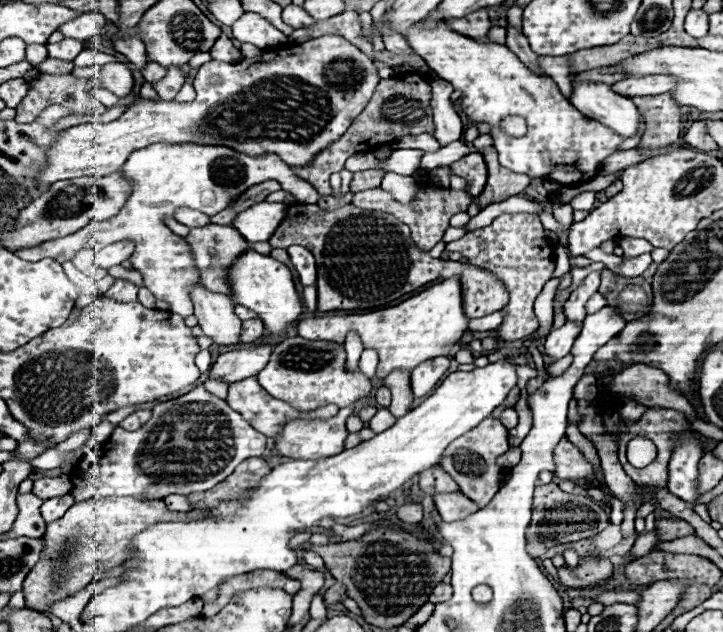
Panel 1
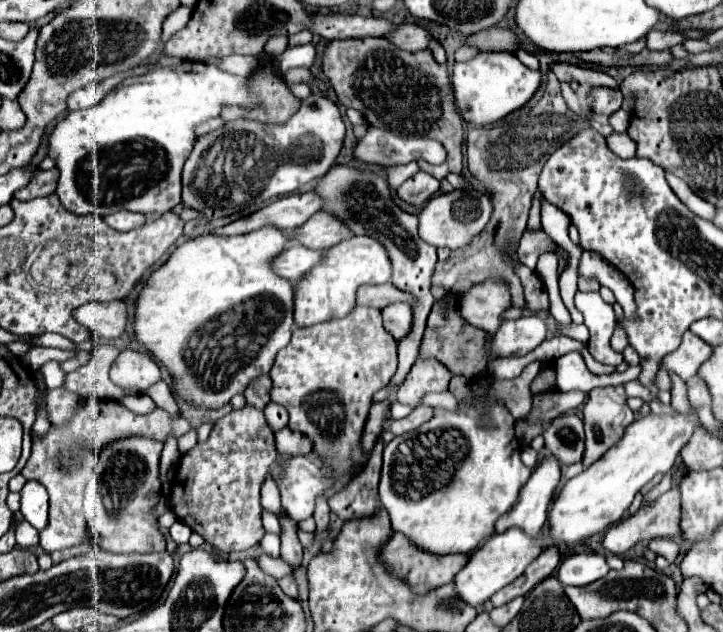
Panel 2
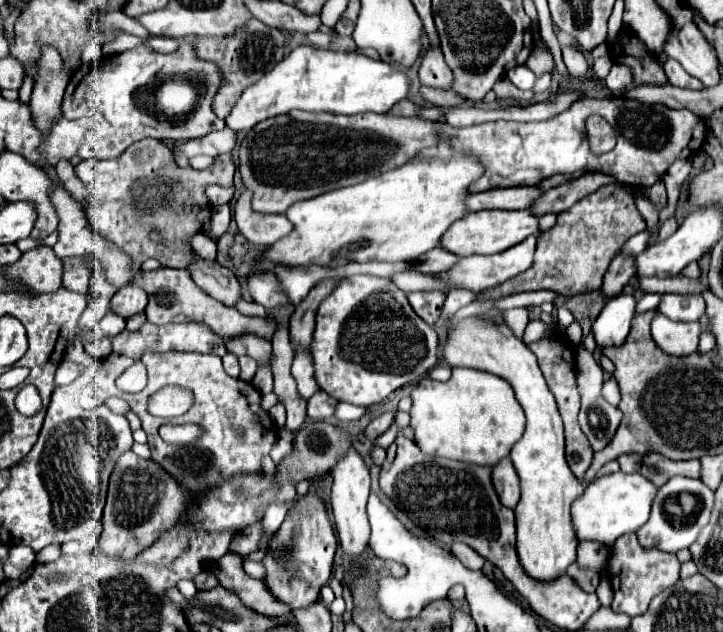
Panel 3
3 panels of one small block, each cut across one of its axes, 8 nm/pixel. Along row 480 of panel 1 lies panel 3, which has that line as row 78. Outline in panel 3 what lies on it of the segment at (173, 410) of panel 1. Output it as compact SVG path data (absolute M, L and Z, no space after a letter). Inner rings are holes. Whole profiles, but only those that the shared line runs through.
M182 42L172 54L158 54L146 46L138 46L122 54L106 56L94 64L82 64L72 72L72 80L66 86L60 106L66 120L88 120L82 148L76 150L74 156L78 154L82 160L108 160L120 156L130 144L144 138L186 142L190 138L224 128L224 120L216 118L212 112L212 98L218 92L220 80L222 76L216 64L196 60L192 42ZM172 78L188 80L198 92L198 102L192 112L180 118L162 114L158 116L156 112L156 90Z

